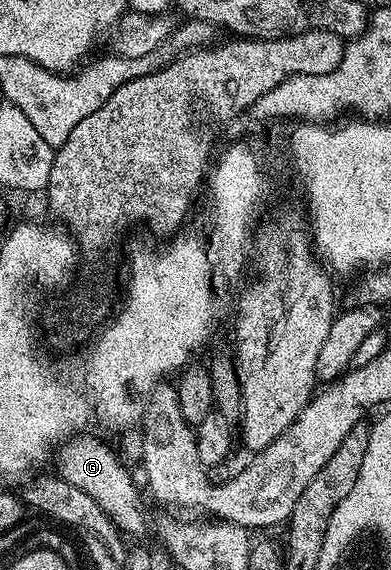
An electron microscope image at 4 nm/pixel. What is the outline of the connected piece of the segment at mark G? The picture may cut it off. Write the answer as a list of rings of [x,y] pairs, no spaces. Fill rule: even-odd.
[[[79,433],[67,438],[66,442],[57,448],[56,463],[57,459],[57,474],[61,475],[63,479],[68,480],[72,485],[76,485],[76,489],[88,493],[88,497],[92,497],[92,501],[96,501],[96,505],[100,505],[100,509],[104,509],[104,513],[114,522],[123,536],[130,537],[130,535],[142,535],[145,533],[146,507],[142,504],[143,492],[135,485],[134,478],[130,476],[130,467],[123,466],[118,461],[117,455],[108,444],[101,443],[94,436],[94,433]]]

